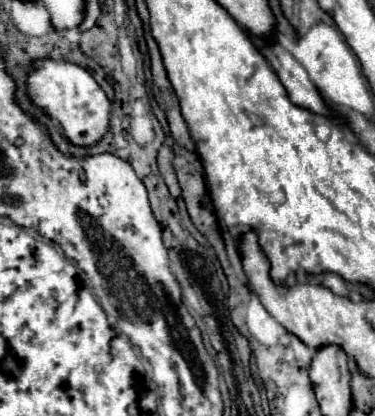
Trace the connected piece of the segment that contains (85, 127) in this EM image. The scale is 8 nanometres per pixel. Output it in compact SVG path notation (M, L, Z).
M40 59L28 71L26 91L38 109L62 125L64 137L78 147L92 147L110 129L110 101L94 77L80 65L70 61Z

